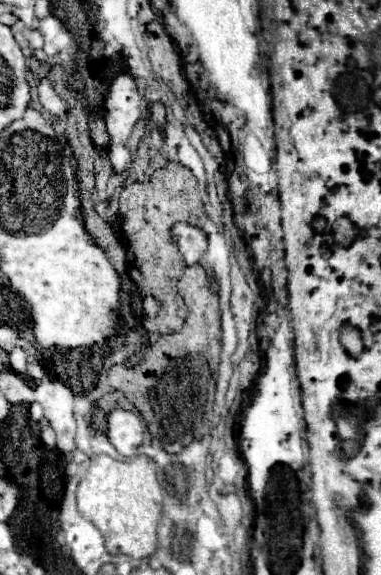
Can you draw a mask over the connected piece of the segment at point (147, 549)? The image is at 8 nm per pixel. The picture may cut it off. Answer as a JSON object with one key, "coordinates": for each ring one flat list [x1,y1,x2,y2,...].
{"coordinates":[[109,455,91,459,87,475,77,489,77,509,105,537,105,547,111,555,129,555,145,559,157,551,157,525,161,519,163,489,157,481,155,463,145,457,117,461]]}

